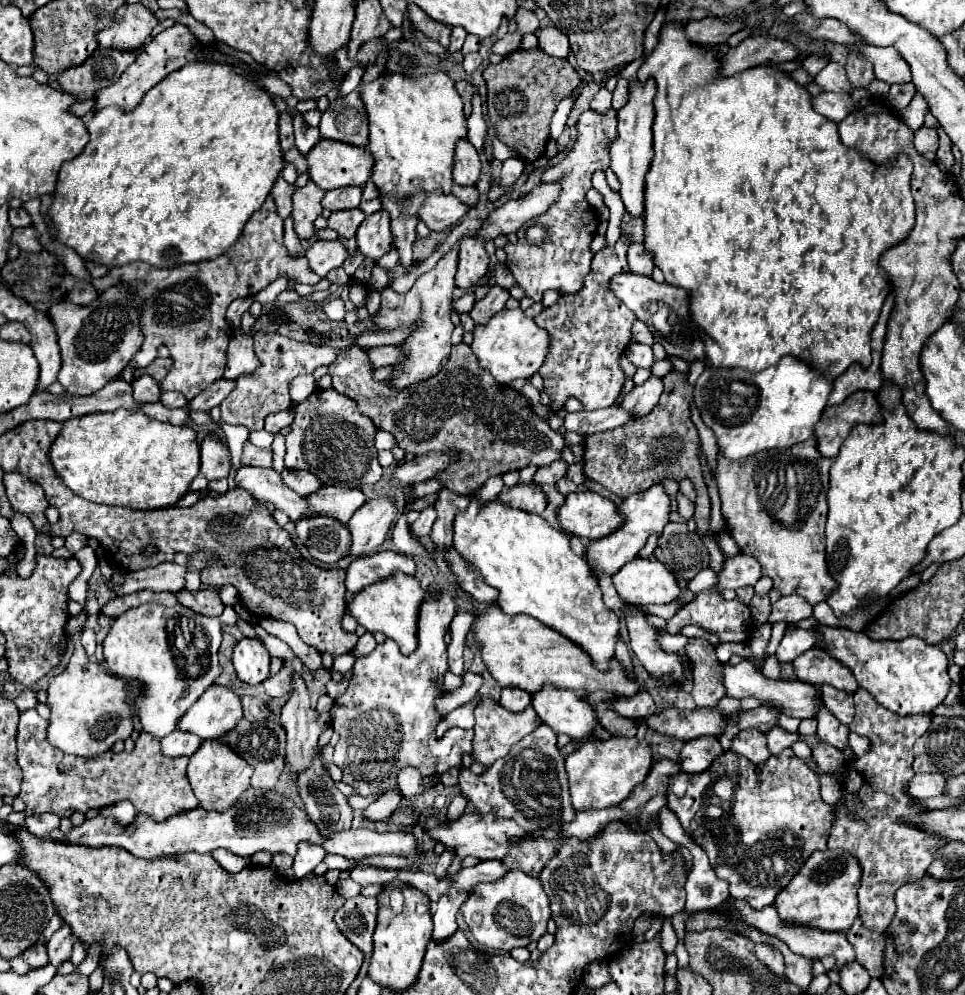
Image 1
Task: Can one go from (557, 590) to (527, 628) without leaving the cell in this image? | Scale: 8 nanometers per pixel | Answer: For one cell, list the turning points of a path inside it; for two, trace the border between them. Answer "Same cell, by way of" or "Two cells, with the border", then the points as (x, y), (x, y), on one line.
Two cells, with the border (498, 607), (507, 615), (525, 614), (538, 619), (541, 623), (552, 627), (555, 631), (559, 631), (561, 635), (567, 637), (567, 639), (570, 639)

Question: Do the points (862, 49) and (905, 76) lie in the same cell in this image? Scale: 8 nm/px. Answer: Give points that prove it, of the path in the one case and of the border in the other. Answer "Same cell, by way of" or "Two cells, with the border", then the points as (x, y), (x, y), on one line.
Same cell, by way of (891, 64)

